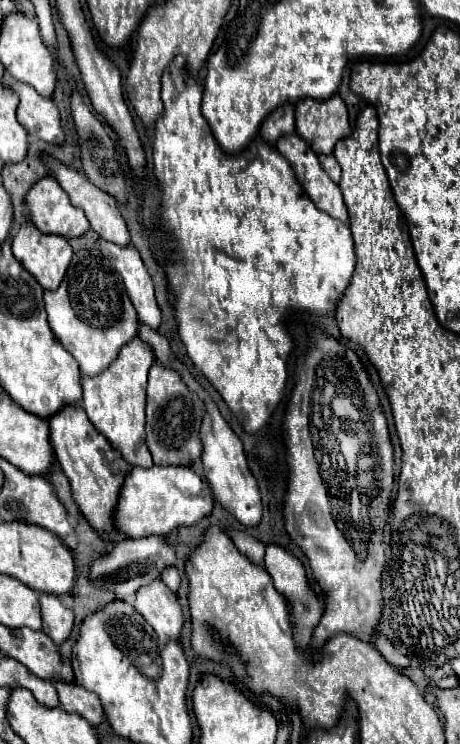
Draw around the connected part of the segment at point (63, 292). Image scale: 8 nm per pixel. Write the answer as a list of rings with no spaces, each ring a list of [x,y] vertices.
[[[89,230],[87,234],[69,240],[73,260],[65,272],[63,282],[55,292],[45,292],[45,310],[49,326],[59,342],[73,354],[81,366],[83,376],[103,372],[119,354],[121,346],[137,336],[139,320],[135,324],[135,308],[125,292],[121,276],[113,270],[109,260],[97,248],[99,236]]]

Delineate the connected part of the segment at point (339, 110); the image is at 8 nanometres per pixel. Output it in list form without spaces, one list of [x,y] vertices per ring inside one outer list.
[[[333,94],[327,100],[303,98],[295,106],[297,134],[317,154],[331,154],[339,138],[351,134],[347,106],[339,94]]]

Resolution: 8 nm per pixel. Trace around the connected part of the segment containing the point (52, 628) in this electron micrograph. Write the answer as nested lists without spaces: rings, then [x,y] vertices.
[[[41,594],[39,600],[41,600],[41,610],[43,610],[43,632],[59,646],[69,638],[75,616],[69,608],[61,604],[57,596]]]

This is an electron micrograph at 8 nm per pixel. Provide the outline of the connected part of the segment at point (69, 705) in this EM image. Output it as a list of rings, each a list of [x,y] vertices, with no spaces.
[[[53,682],[57,692],[59,692],[59,706],[65,710],[65,712],[75,712],[75,714],[81,714],[87,722],[91,722],[93,726],[105,722],[105,712],[103,712],[103,706],[99,702],[99,698],[77,686],[77,684],[63,684],[63,682]]]

